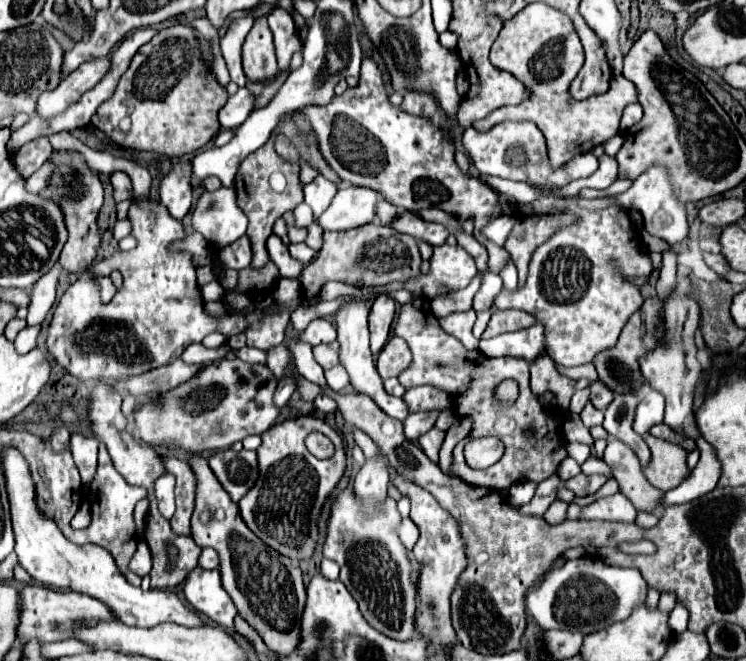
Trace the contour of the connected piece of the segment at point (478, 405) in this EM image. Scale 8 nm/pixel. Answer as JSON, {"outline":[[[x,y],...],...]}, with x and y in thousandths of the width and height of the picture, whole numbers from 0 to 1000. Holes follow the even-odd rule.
{"outline":[[[543,460],[538,466],[535,484],[527,502],[529,508],[538,508],[546,517],[554,536],[554,548],[548,551],[548,557],[543,557],[543,563],[535,566],[538,584],[551,587],[562,581],[578,581],[578,584],[597,590],[599,596],[607,596],[605,608],[613,611],[610,626],[637,632],[634,654],[626,660],[629,666],[647,663],[647,660],[664,660],[677,672],[677,687],[666,702],[650,711],[634,711],[623,702],[623,693],[621,693],[621,675],[626,666],[618,666],[610,675],[607,702],[605,702],[605,717],[610,723],[626,732],[680,741],[696,726],[728,729],[760,693],[755,648],[749,641],[757,629],[752,629],[749,623],[731,629],[733,620],[720,608],[720,599],[709,587],[709,548],[706,545],[693,545],[685,539],[653,542],[642,530],[629,533],[615,514],[602,508],[588,493],[586,481],[578,472],[556,466],[551,460]],[[674,575],[690,575],[696,581],[696,599],[685,614],[674,614],[664,605],[664,587]]]}

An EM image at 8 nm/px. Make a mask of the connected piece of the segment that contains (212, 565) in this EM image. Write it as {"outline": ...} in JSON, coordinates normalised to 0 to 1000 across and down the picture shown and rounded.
{"outline":[[[275,829],[267,844],[267,856],[275,862],[288,862],[294,859],[294,838],[286,829]]]}

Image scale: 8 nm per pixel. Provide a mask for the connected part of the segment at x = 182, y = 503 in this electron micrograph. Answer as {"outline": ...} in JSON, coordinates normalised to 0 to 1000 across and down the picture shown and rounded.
{"outline":[[[218,693],[221,708],[235,717],[237,735],[235,735],[235,753],[237,753],[237,772],[235,781],[229,784],[229,796],[237,808],[253,808],[253,784],[259,778],[261,766],[261,714],[253,708],[251,696],[240,693]]]}

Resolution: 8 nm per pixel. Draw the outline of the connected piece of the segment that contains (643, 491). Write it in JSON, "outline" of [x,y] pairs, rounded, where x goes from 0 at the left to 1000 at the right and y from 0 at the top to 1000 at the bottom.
{"outline":[[[816,666],[808,696],[819,705],[819,711],[827,714],[832,744],[851,762],[854,772],[875,775],[883,766],[886,741],[875,738],[867,729],[859,714],[857,696],[854,690],[849,690],[849,681],[843,681],[843,675],[832,672],[830,666]]]}

